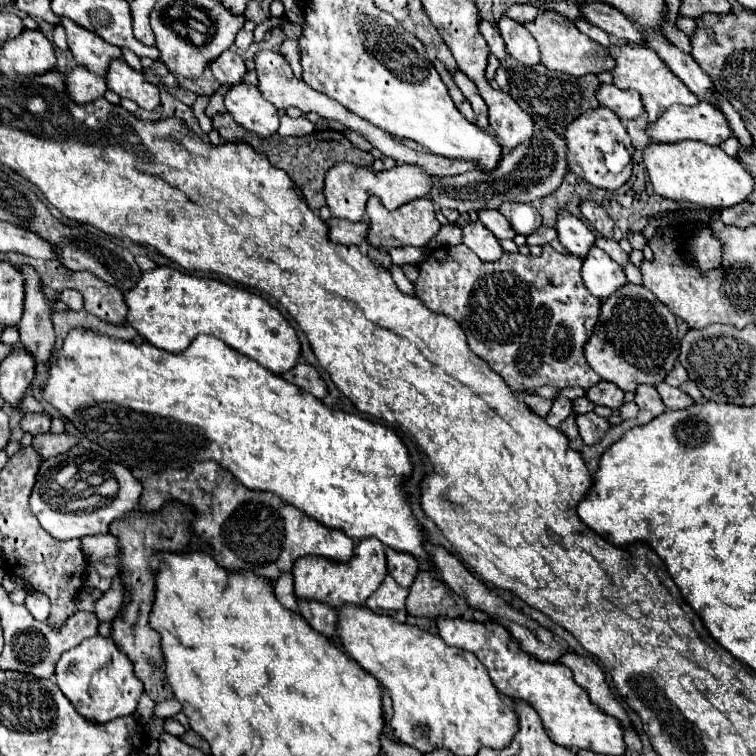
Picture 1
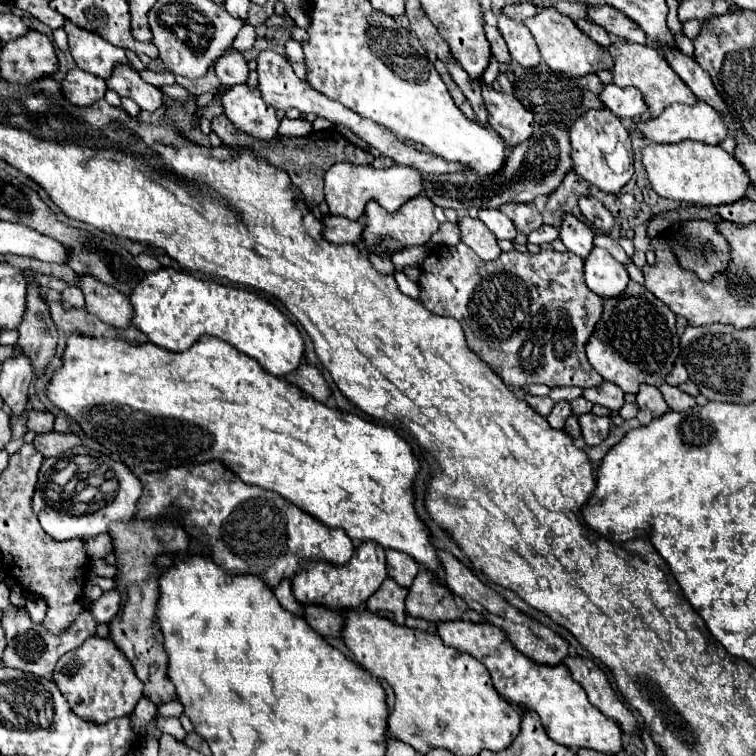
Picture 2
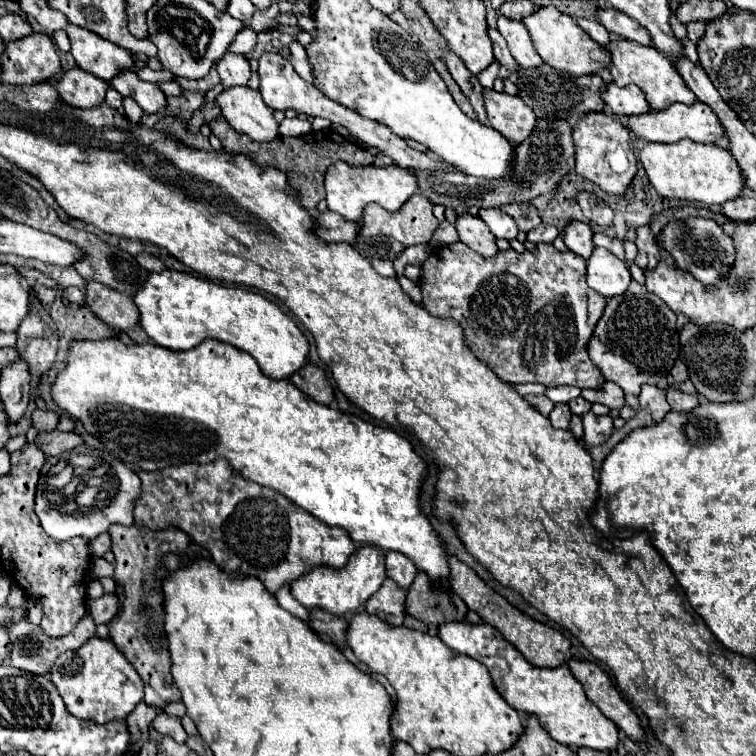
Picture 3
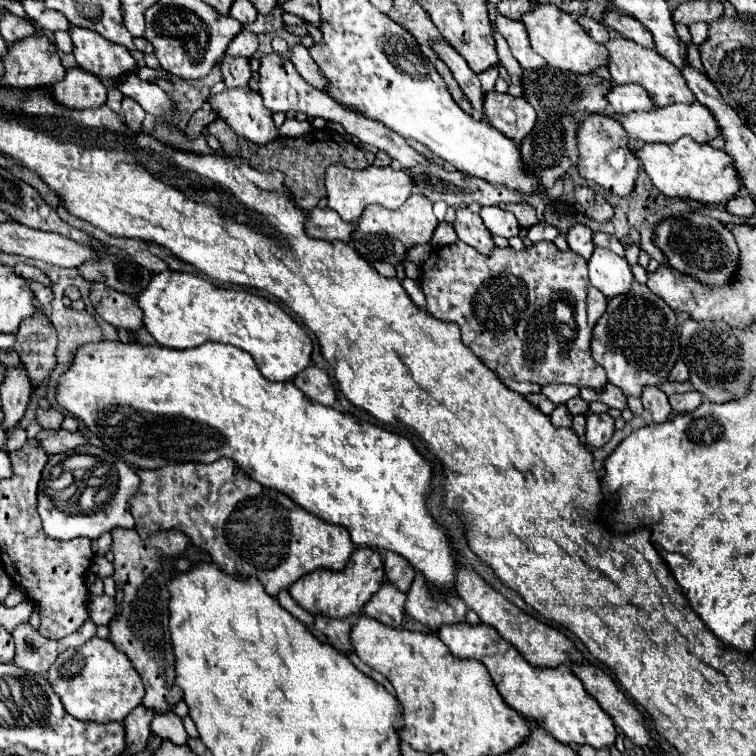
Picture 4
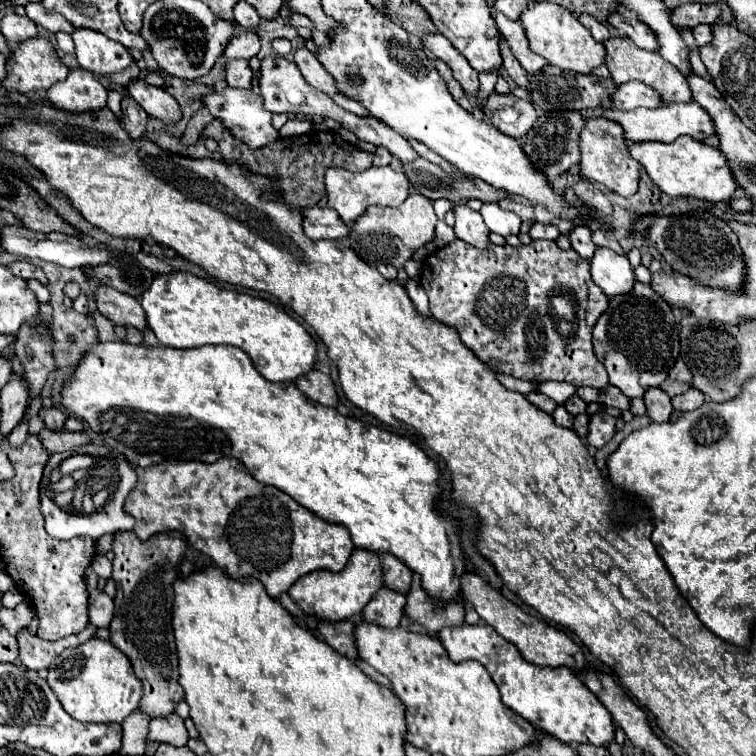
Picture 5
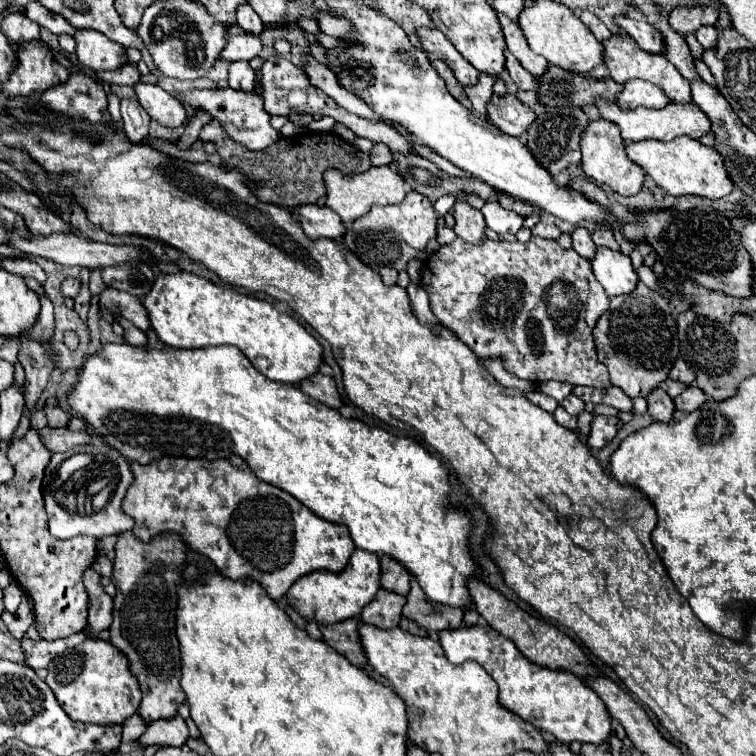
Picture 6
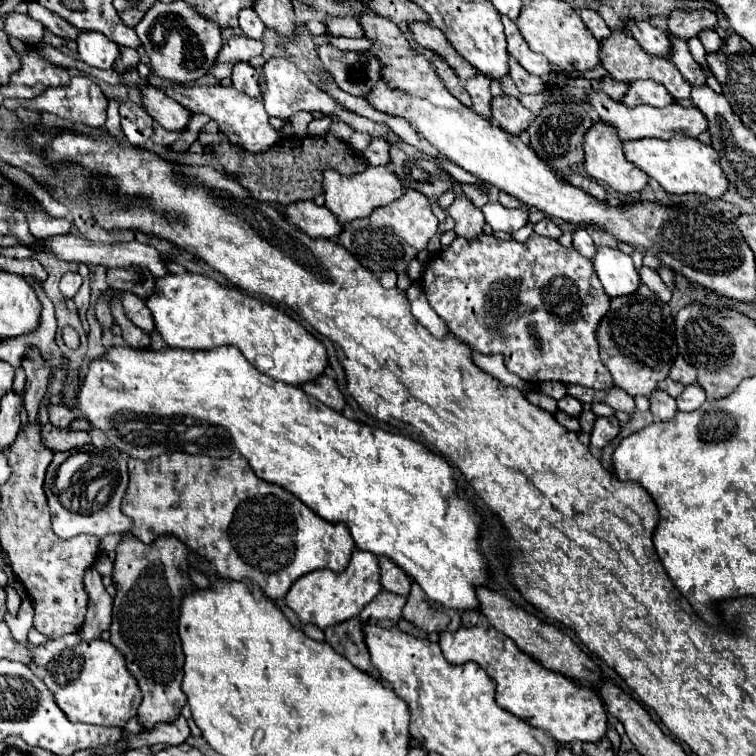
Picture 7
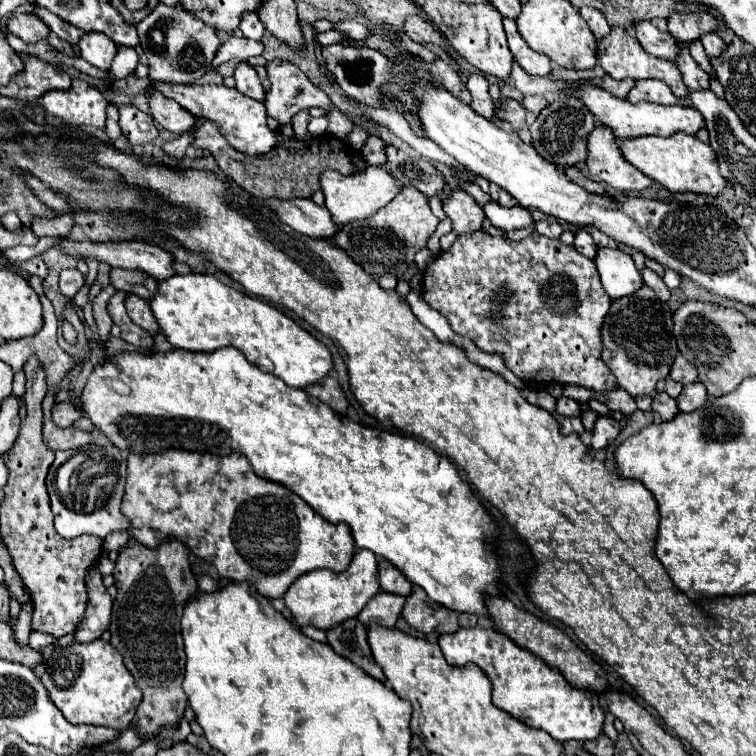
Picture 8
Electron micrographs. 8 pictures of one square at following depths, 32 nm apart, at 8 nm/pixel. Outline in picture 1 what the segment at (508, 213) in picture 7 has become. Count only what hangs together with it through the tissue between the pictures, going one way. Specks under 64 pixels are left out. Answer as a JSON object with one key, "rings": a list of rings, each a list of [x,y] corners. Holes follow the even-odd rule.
{"rings":[[[480,210],[480,212],[478,212],[478,220],[480,220],[498,240],[504,240],[504,238],[514,240],[514,236],[516,236],[516,232],[512,230],[510,222],[508,222],[498,210]]]}

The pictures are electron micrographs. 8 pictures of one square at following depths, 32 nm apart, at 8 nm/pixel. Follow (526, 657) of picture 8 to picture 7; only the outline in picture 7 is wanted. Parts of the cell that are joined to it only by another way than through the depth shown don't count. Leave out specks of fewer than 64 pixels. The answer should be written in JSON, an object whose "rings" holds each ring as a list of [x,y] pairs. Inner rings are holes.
{"rings":[[[474,626],[474,628],[460,628],[456,632],[444,632],[444,634],[440,634],[440,648],[442,648],[442,652],[444,652],[444,656],[450,664],[476,662],[478,666],[482,666],[486,670],[486,674],[496,682],[496,698],[494,698],[496,704],[500,708],[508,710],[510,714],[518,716],[520,720],[528,722],[530,726],[542,728],[544,732],[548,732],[560,744],[566,744],[566,742],[572,742],[572,740],[592,742],[592,740],[600,740],[600,736],[606,736],[612,743],[615,754],[618,751],[620,736],[611,723],[608,723],[606,732],[606,710],[602,706],[600,696],[592,688],[580,688],[578,684],[572,684],[572,680],[566,680],[566,676],[544,668],[532,656],[522,652],[508,636],[494,630],[492,626],[488,626],[488,628]]]}

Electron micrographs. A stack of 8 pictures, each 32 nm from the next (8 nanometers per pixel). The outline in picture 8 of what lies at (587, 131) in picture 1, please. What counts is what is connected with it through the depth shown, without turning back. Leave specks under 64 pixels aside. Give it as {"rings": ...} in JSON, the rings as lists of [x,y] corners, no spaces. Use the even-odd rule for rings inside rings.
{"rings":[[[596,126],[592,136],[588,136],[588,170],[590,174],[606,182],[608,186],[620,190],[620,192],[634,192],[650,188],[654,182],[644,176],[638,168],[628,164],[620,156],[620,148],[616,146],[616,138],[612,136],[612,130],[606,126]]]}

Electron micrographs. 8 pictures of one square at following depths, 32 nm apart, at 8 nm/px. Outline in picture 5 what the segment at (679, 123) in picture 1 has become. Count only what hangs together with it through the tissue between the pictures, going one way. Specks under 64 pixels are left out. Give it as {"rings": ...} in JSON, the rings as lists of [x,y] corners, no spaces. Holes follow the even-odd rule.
{"rings":[[[688,102],[688,104],[668,104],[664,108],[656,108],[656,110],[646,110],[646,108],[636,108],[630,112],[624,110],[616,110],[616,108],[602,108],[602,116],[606,116],[608,120],[614,120],[622,126],[624,130],[624,138],[630,142],[648,142],[648,140],[656,140],[656,142],[672,142],[682,134],[692,136],[694,140],[704,140],[706,136],[714,134],[712,128],[712,118],[708,116],[708,112],[704,112],[700,108],[700,104],[696,102]]]}

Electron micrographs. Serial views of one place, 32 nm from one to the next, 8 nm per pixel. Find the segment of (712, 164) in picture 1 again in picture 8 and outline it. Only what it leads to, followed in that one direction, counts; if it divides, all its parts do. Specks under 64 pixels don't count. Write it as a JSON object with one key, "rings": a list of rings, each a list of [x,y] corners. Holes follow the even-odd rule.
{"rings":[[[676,132],[668,138],[662,136],[626,138],[620,142],[620,152],[626,162],[636,166],[640,172],[644,172],[648,178],[656,180],[670,192],[696,192],[718,196],[726,186],[726,180],[718,172],[716,152],[712,150],[712,146],[684,132]]]}

